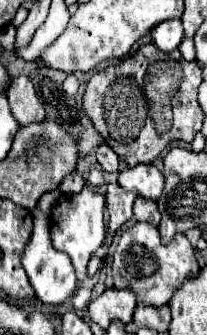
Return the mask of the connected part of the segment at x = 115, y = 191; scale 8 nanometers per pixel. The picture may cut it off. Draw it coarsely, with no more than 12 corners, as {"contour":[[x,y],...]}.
{"contour":[[108,185],[108,231],[118,231],[132,217],[136,191]]}

